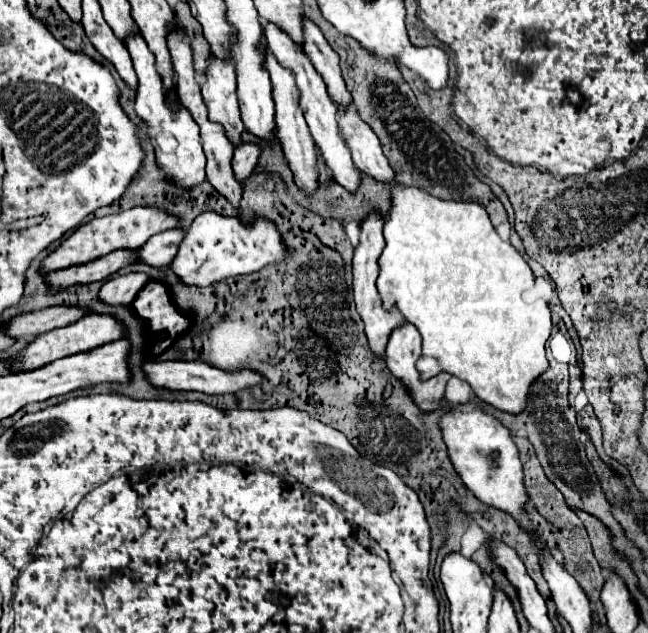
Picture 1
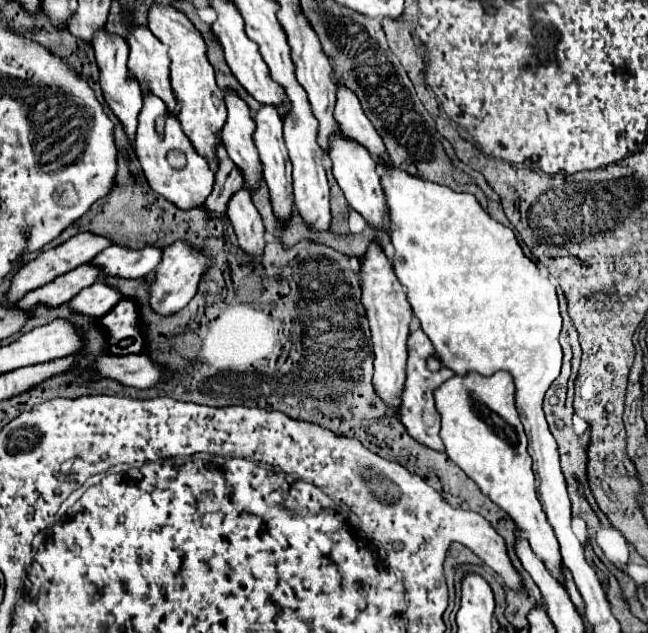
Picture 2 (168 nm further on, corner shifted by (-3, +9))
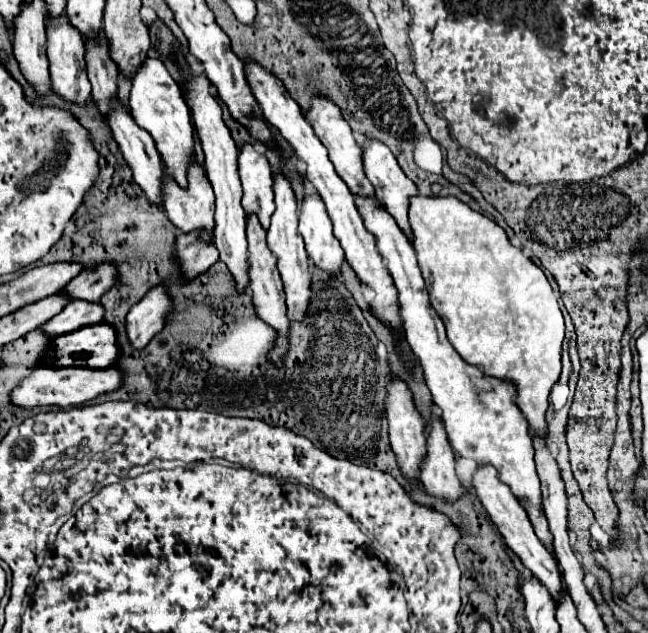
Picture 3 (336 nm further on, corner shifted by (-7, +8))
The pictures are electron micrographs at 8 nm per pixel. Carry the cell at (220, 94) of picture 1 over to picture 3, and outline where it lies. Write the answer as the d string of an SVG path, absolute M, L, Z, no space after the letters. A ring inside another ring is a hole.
M244 144L238 156L238 174L244 190L242 208L246 210L246 216L258 216L264 230L268 230L270 216L274 212L274 182L268 160L252 146Z

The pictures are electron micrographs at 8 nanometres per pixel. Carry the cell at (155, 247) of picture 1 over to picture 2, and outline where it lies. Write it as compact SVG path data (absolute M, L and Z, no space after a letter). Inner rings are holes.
M110 245L92 263L104 267L104 275L116 275L126 279L144 277L156 269L162 261L162 247L146 245L142 249L130 249L126 245Z

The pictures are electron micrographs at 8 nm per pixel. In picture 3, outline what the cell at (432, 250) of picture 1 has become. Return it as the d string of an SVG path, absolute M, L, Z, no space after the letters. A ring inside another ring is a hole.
M414 196L410 200L410 224L418 266L426 280L430 302L446 326L450 344L468 364L480 366L486 376L512 382L516 386L516 404L526 416L530 430L546 438L544 414L550 388L558 382L562 370L560 352L564 340L564 316L546 274L520 248L510 244L506 232L494 220L474 212L458 198Z

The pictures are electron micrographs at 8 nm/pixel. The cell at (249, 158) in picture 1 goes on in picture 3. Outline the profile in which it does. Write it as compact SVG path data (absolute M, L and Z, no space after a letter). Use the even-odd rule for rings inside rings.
M180 234L176 238L174 252L176 252L184 280L186 278L192 280L194 276L202 274L204 270L208 270L210 266L214 266L218 262L216 246L200 242L200 238L196 234Z

